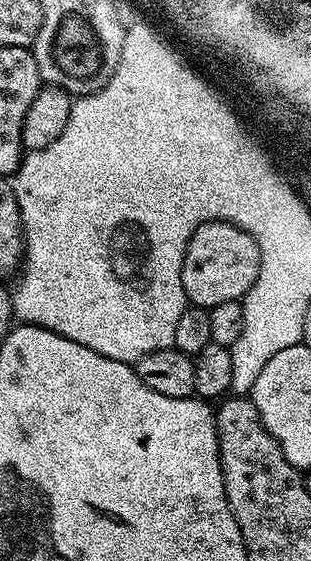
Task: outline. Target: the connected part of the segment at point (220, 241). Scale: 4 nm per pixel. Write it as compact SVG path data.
M205 222L188 240L180 280L189 305L209 308L239 301L256 284L259 272L260 248L248 232L230 222Z

